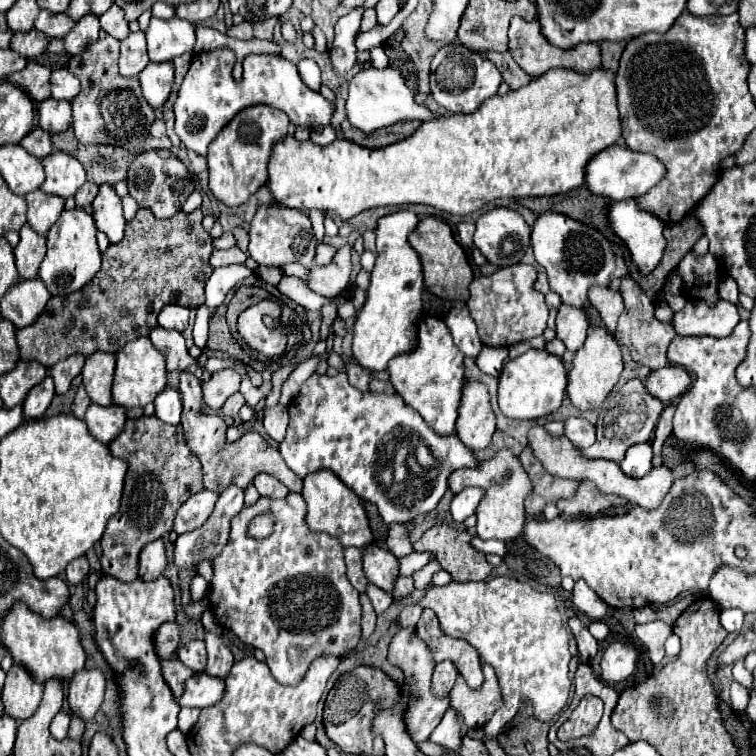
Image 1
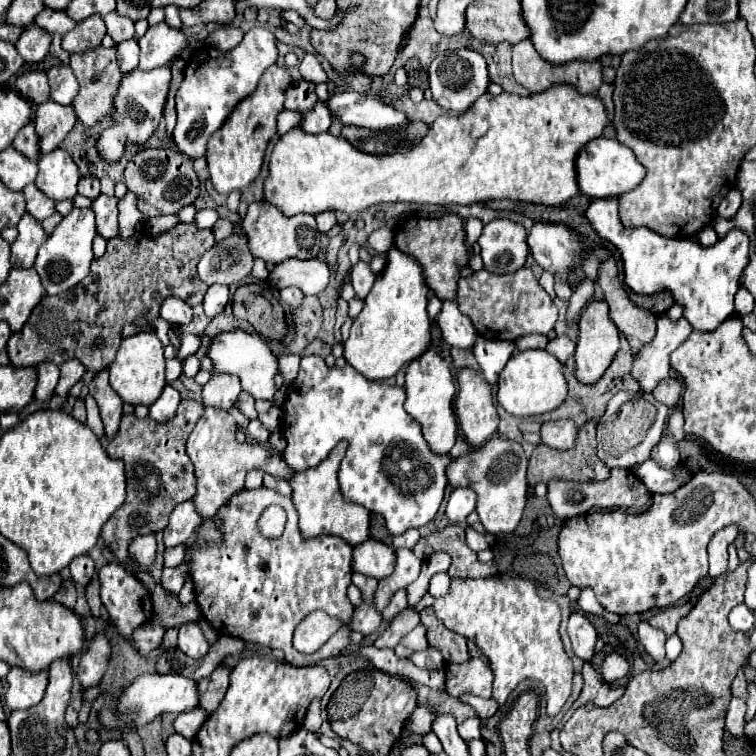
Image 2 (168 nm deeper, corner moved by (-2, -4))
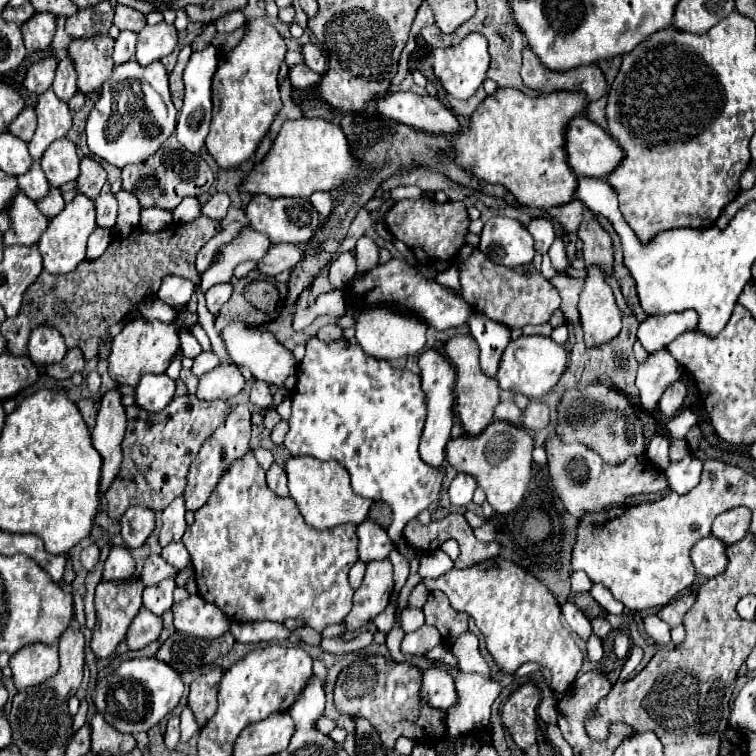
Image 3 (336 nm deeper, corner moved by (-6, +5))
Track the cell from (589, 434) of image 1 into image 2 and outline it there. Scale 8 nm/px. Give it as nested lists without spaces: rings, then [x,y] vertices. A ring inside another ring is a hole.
[[[546,421],[540,429],[540,439],[548,447],[556,449],[568,449],[576,443],[578,427],[572,421]]]

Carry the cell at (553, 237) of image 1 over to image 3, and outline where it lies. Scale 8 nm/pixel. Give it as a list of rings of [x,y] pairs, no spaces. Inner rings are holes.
[[[534,218],[534,220],[528,224],[528,232],[532,234],[534,244],[538,246],[538,252],[540,252],[540,254],[548,254],[550,246],[552,246],[554,240],[556,240],[556,230],[554,230],[552,220],[550,220],[550,218]]]

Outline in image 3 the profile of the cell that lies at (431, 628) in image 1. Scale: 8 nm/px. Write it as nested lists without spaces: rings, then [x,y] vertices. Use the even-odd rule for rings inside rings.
[[[440,590],[430,592],[428,602],[424,606],[424,614],[426,614],[426,624],[438,628],[442,642],[446,646],[452,646],[452,642],[456,642],[460,634],[468,632],[468,614],[456,612],[450,606],[446,594]]]

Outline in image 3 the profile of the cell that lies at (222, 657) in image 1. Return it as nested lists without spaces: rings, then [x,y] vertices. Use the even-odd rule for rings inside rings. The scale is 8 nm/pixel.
[[[220,666],[208,670],[208,674],[198,676],[188,694],[188,706],[192,708],[196,720],[200,726],[204,726],[216,712],[216,698],[218,698],[218,686],[220,678],[224,676],[224,670]]]

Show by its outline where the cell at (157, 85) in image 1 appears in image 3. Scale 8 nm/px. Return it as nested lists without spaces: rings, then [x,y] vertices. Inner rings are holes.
[[[128,60],[116,66],[104,84],[100,98],[86,120],[86,138],[92,154],[122,168],[152,156],[162,142],[174,134],[174,126],[176,108],[170,100],[168,72],[164,64],[158,60],[150,66],[140,66],[136,60]]]

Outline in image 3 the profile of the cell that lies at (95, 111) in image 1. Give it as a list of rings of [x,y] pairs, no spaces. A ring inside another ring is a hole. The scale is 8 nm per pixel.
[[[110,36],[72,40],[68,48],[68,56],[76,64],[78,90],[82,94],[100,92],[104,82],[110,78],[114,70],[114,62],[110,56],[112,46],[114,46],[114,38]]]

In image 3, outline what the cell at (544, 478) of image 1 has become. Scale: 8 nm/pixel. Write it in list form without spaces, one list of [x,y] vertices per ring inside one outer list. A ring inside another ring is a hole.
[[[604,384],[566,392],[558,406],[558,416],[562,416],[562,420],[556,432],[564,444],[580,442],[590,450],[596,450],[596,454],[600,454],[600,458],[604,458],[604,462],[612,466],[622,464],[630,454],[640,456],[644,452],[642,422],[636,418],[632,404],[626,396],[618,394],[616,390]]]

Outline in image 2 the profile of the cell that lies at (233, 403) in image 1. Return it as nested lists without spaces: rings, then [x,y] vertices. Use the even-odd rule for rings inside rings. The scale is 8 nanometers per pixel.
[[[242,391],[240,393],[240,397],[238,397],[238,409],[246,415],[246,417],[250,417],[250,419],[256,419],[256,409],[254,409],[254,397],[252,395],[248,395],[246,391]]]

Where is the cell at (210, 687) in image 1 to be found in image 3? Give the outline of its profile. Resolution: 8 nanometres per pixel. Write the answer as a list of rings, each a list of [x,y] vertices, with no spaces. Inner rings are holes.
[[[140,658],[122,662],[114,674],[100,680],[94,688],[92,700],[96,710],[118,732],[138,734],[148,732],[154,724],[164,720],[178,706],[182,694],[184,694],[184,680],[172,666],[160,662],[158,658]]]

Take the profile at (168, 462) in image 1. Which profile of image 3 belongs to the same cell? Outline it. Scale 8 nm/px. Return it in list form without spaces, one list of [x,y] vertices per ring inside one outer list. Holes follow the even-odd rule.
[[[186,394],[186,396],[176,396],[162,412],[152,412],[148,414],[146,410],[140,410],[140,406],[128,406],[126,414],[128,414],[128,430],[122,442],[122,464],[120,464],[120,474],[112,480],[112,486],[104,492],[106,498],[106,514],[110,520],[120,522],[122,512],[128,506],[144,506],[150,508],[154,512],[162,512],[176,496],[184,494],[184,486],[186,486],[186,476],[188,476],[188,468],[194,462],[202,442],[216,430],[216,426],[220,422],[224,422],[224,418],[230,412],[230,402],[224,400],[212,400],[212,402],[204,402],[200,398],[196,398],[194,394]]]

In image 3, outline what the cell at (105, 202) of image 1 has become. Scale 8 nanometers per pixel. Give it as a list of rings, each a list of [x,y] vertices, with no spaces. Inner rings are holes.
[[[110,182],[104,184],[102,192],[98,194],[94,202],[96,202],[96,224],[102,228],[114,228],[118,204],[116,204],[114,194],[110,192]]]

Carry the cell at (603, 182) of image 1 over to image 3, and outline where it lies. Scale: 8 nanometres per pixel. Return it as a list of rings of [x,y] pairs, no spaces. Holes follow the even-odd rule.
[[[586,116],[574,118],[568,124],[566,152],[570,168],[576,176],[584,178],[606,180],[606,176],[624,160],[618,142]]]

